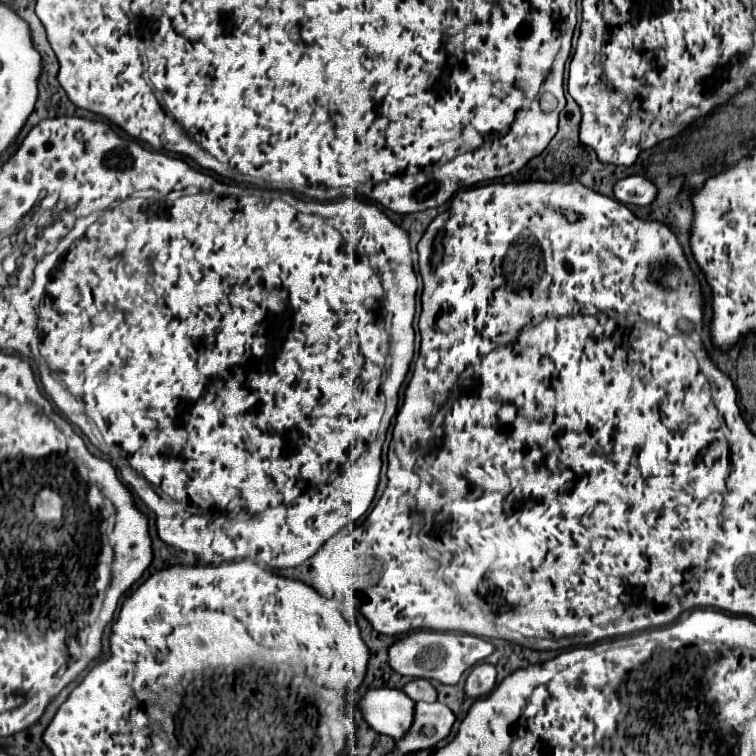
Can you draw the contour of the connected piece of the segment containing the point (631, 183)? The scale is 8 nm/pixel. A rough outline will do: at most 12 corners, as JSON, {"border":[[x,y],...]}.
{"border":[[626,176],[614,184],[624,204],[646,206],[656,186],[642,176]]}

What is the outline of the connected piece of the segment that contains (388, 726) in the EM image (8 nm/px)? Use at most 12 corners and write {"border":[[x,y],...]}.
{"border":[[370,688],[358,702],[368,726],[402,738],[414,702],[396,688]]}

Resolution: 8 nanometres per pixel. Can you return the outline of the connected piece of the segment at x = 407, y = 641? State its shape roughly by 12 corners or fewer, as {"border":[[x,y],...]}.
{"border":[[410,632],[388,650],[410,678],[458,684],[494,646],[470,634]]}

